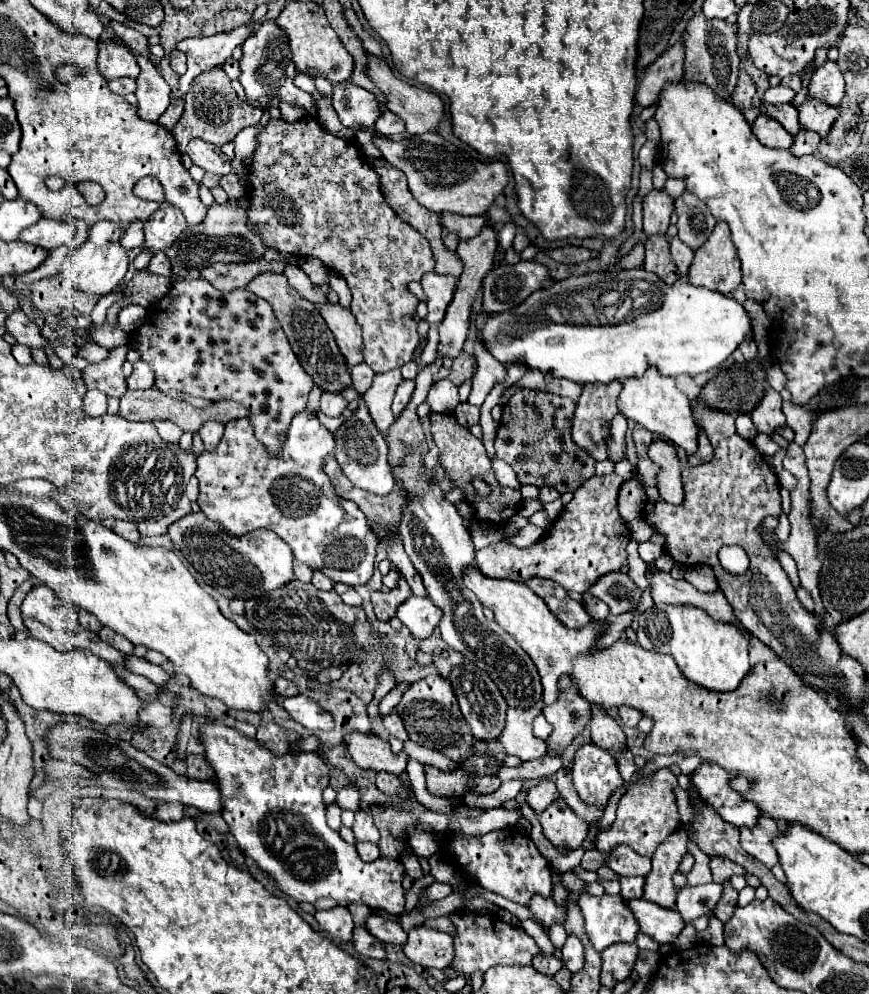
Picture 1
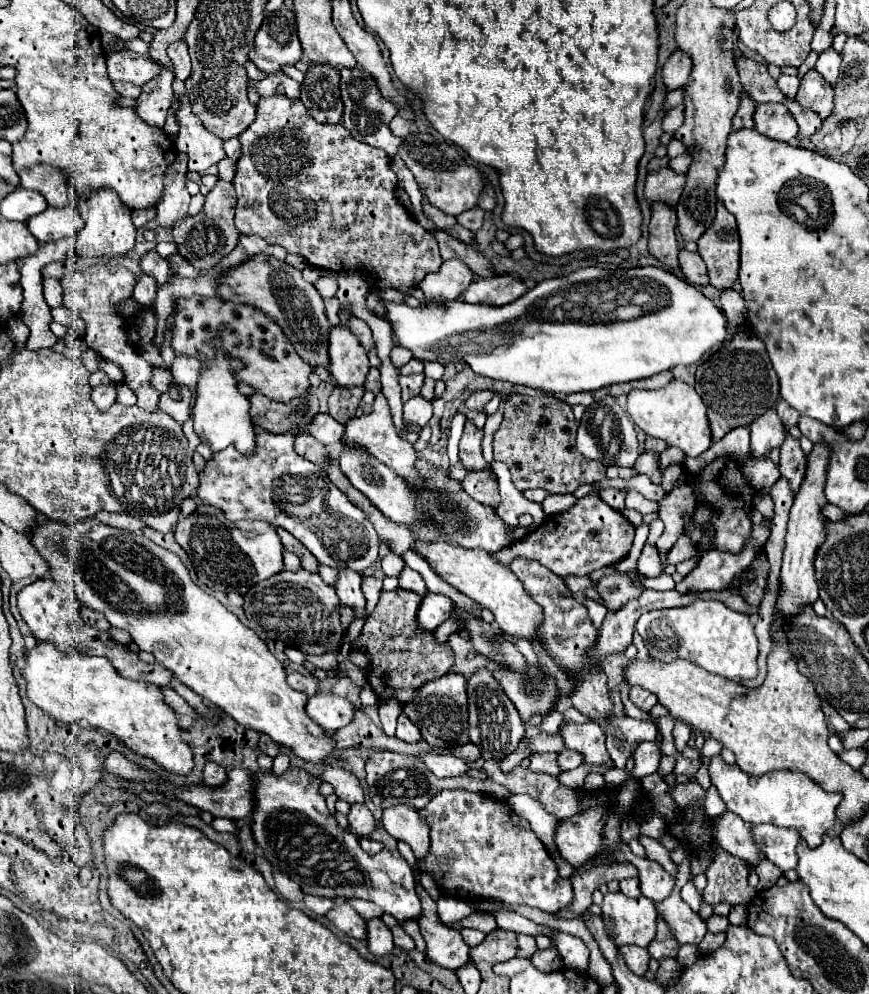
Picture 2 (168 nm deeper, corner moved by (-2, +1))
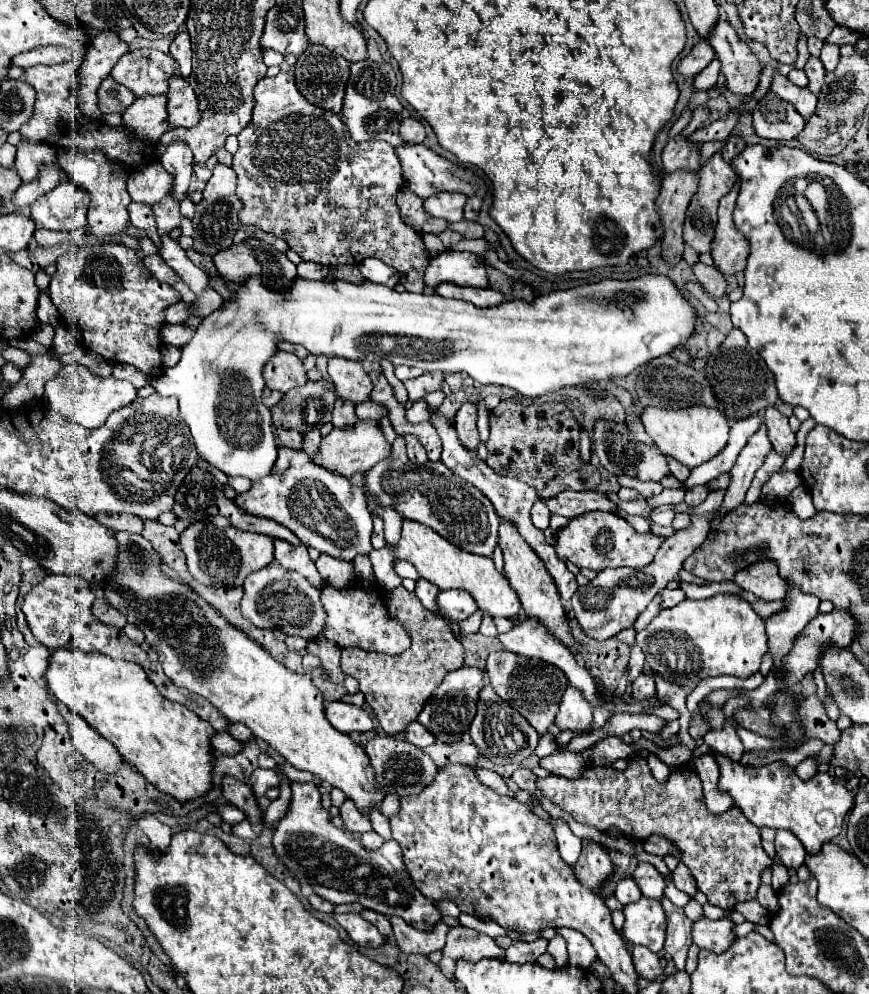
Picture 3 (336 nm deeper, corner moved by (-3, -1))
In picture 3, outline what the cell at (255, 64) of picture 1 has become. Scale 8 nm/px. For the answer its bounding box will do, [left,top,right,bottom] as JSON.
[261,2,309,54]

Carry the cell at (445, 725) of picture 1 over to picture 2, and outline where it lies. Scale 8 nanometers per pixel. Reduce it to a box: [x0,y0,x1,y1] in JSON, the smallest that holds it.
[404,672,468,750]

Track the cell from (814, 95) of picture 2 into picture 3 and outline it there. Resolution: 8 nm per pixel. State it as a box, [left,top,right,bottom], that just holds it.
[805,56,825,94]

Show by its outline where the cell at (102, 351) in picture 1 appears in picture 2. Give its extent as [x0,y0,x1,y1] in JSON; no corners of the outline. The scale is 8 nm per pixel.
[60,264,160,412]

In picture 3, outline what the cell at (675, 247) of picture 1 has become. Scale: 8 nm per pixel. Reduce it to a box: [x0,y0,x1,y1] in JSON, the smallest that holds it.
[693,262,727,298]

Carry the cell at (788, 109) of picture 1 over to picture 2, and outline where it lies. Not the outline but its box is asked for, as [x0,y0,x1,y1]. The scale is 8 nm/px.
[738,56,786,104]

